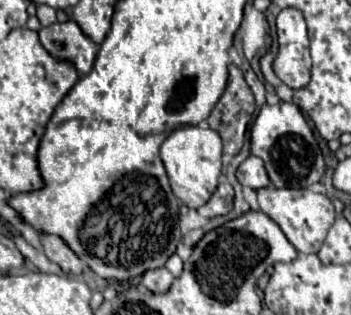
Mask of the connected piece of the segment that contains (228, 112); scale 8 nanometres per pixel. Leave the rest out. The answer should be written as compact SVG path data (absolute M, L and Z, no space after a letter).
M230 66L228 86L208 116L208 124L224 142L224 154L236 156L244 144L248 122L254 114L254 96L238 66Z

